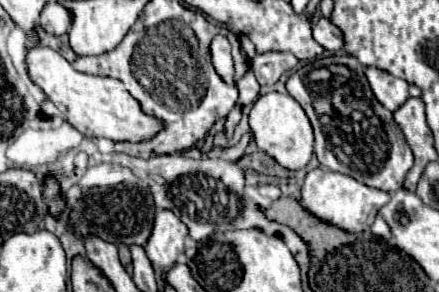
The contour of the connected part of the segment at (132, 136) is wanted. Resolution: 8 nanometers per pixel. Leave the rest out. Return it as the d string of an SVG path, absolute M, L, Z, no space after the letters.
M33 46L25 56L25 66L33 84L37 84L45 96L65 114L65 120L75 126L83 136L103 136L109 140L141 142L153 138L161 122L141 112L137 100L125 90L123 82L115 78L101 78L77 72L59 52L47 46Z

